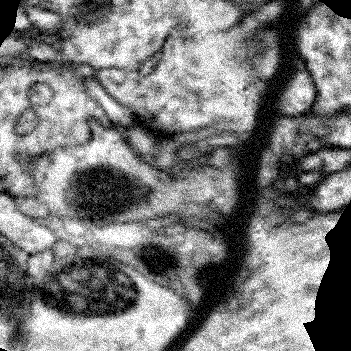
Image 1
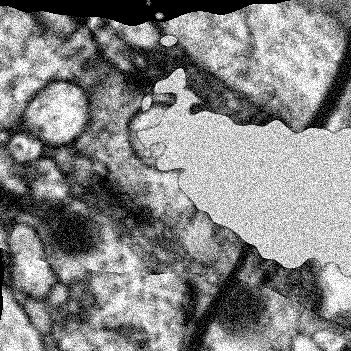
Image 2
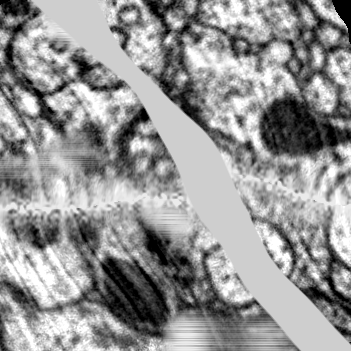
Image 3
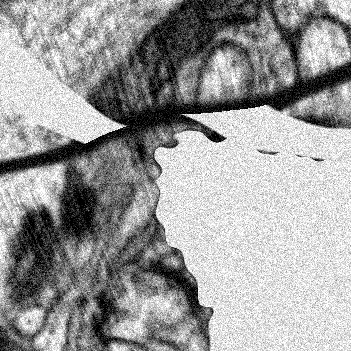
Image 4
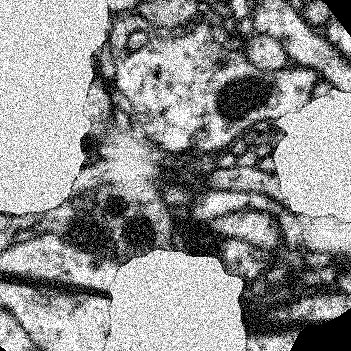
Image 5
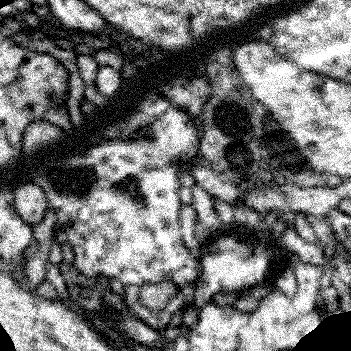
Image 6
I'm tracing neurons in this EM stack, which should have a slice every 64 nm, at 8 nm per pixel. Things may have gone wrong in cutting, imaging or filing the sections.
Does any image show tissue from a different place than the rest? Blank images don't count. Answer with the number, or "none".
none

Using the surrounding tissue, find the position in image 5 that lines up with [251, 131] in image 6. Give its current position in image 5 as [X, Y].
[118, 233]

